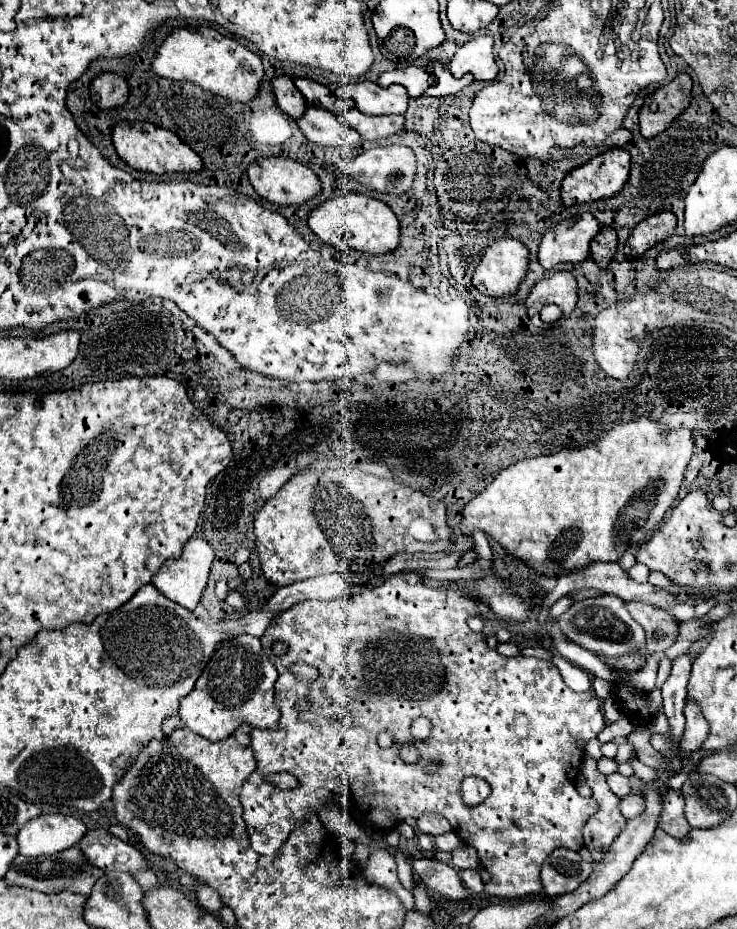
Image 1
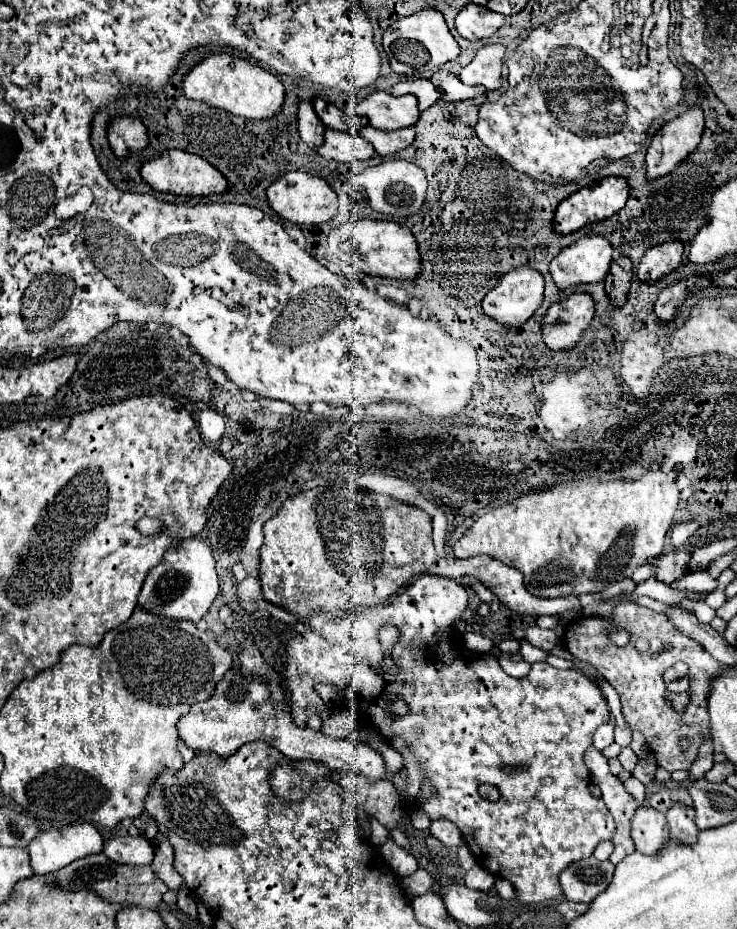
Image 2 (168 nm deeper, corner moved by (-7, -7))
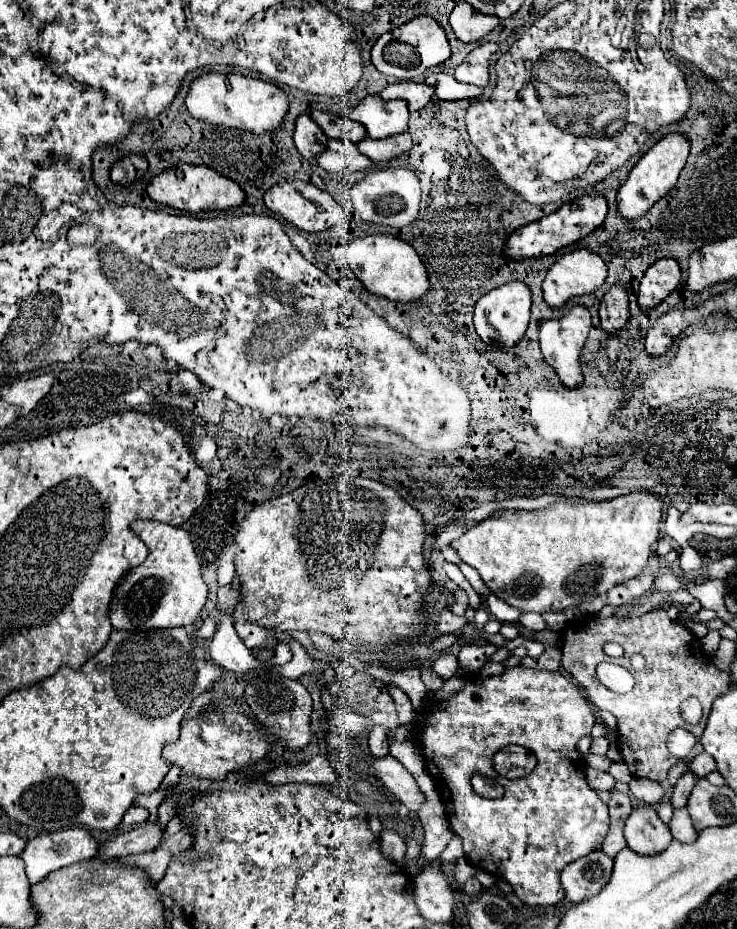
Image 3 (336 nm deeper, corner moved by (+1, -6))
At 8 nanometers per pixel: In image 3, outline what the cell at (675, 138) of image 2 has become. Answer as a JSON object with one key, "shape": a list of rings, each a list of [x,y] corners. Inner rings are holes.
{"shape":[[[668,134],[668,136],[664,136],[658,144],[654,144],[654,146],[638,160],[638,164],[632,168],[626,184],[618,190],[618,196],[616,196],[618,212],[620,212],[620,216],[622,216],[626,222],[634,222],[634,220],[646,216],[646,212],[648,212],[662,196],[666,196],[666,194],[676,186],[678,174],[680,174],[680,170],[684,168],[686,158],[688,158],[688,150],[690,150],[690,144],[688,144],[686,136],[682,136],[682,134]]]}

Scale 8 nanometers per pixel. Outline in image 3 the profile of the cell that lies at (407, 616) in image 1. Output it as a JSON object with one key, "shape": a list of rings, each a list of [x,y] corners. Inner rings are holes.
{"shape":[[[514,666],[502,676],[494,676],[484,682],[472,678],[452,698],[436,700],[432,704],[426,702],[424,707],[424,719],[420,719],[420,722],[426,725],[419,725],[422,728],[418,728],[416,738],[422,745],[420,750],[432,780],[440,788],[446,784],[446,794],[442,800],[446,804],[452,830],[464,842],[466,860],[478,870],[508,880],[514,888],[514,894],[528,906],[552,906],[562,902],[566,896],[560,884],[562,868],[572,860],[590,854],[598,844],[602,844],[608,832],[608,806],[588,786],[584,778],[584,760],[580,774],[580,752],[576,750],[576,742],[582,736],[590,736],[590,730],[596,722],[590,700],[586,700],[584,692],[560,672]],[[508,744],[526,746],[538,758],[536,768],[520,780],[508,780],[494,770],[494,754]],[[474,772],[486,774],[488,778],[500,782],[506,788],[504,796],[500,800],[486,800],[474,794],[470,786]]]}

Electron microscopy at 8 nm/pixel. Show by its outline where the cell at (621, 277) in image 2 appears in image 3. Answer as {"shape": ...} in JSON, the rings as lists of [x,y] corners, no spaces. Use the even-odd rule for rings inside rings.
{"shape":[[[624,288],[608,290],[600,302],[602,330],[608,332],[610,336],[618,336],[618,332],[626,328],[628,320],[630,320],[630,308],[628,308],[628,296]]]}

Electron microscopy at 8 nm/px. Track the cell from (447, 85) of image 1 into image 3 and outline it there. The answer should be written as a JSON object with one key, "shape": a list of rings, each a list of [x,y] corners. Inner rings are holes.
{"shape":[[[430,74],[426,78],[426,84],[436,90],[436,96],[442,100],[464,100],[464,98],[478,98],[482,90],[472,84],[458,82],[452,74]]]}

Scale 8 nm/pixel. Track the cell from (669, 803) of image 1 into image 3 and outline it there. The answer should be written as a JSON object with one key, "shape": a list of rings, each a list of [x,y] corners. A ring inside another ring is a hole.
{"shape":[[[686,808],[674,810],[672,822],[670,822],[670,832],[672,832],[674,840],[678,840],[678,842],[694,842],[696,840],[698,834],[692,826],[692,820],[690,820],[690,814]]]}

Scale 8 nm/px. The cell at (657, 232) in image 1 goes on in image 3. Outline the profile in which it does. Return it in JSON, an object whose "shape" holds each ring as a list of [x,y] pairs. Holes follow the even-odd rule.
{"shape":[[[672,258],[658,260],[648,268],[638,290],[638,306],[642,312],[658,306],[666,296],[670,296],[680,284],[680,266]]]}

